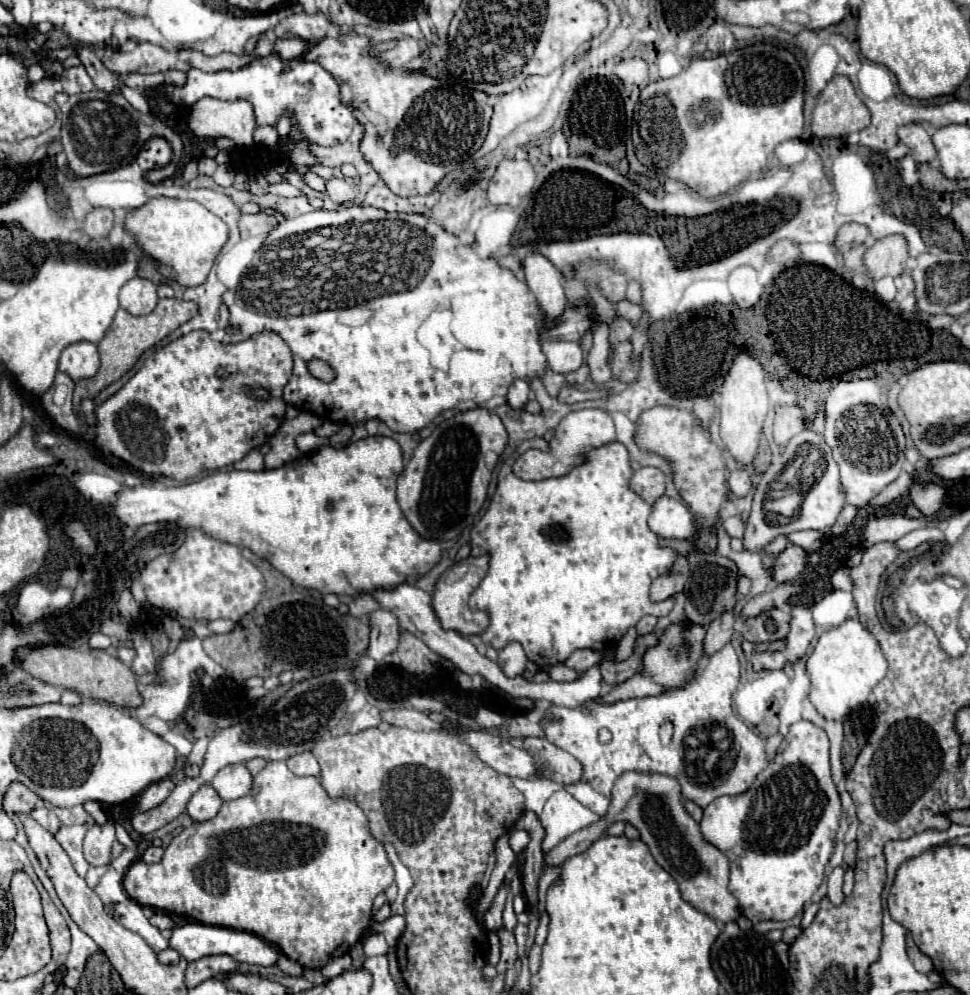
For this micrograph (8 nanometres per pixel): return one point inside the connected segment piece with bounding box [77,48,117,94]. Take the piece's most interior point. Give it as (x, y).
(104, 79)

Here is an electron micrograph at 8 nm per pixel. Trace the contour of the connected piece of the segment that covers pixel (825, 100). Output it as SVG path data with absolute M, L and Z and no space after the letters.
M835 76L819 94L811 130L819 138L841 138L867 128L871 114L845 76Z

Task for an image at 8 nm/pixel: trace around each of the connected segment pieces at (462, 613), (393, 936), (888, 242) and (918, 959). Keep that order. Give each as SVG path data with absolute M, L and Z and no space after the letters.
M489 556L467 558L459 564L455 564L453 568L447 568L441 574L441 578L437 580L435 590L433 590L433 610L435 610L443 630L453 630L463 636L471 636L471 634L481 634L489 626L489 616L483 612L477 612L477 626L475 626L475 610L471 610L467 604L469 596L473 594L473 590L479 586L483 576L487 574L487 564L489 564Z
M395 914L395 916L389 916L387 920L379 922L377 926L379 926L379 932L385 936L387 944L389 944L389 946L395 946L397 940L399 940L399 936L401 936L403 930L405 930L405 918Z
M885 236L879 238L871 248L863 254L863 264L871 276L871 280L879 280L883 276L899 276L907 268L907 242L903 236Z
M907 934L907 954L909 954L913 966L915 966L919 972L923 972L923 974L933 972L933 962L931 962L931 958L925 956L925 954L921 954L921 950L915 946L911 934Z

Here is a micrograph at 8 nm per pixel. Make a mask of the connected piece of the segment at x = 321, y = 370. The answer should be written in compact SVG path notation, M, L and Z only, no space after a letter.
M313 360L313 362L309 364L309 370L311 370L313 376L317 376L317 378L321 378L321 380L325 380L325 382L333 380L333 370L329 368L329 364L325 364L325 362L321 362L321 360Z

